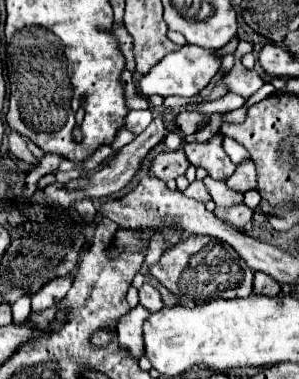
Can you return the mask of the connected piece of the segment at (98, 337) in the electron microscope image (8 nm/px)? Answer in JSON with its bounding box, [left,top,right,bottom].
[89,329,117,347]

